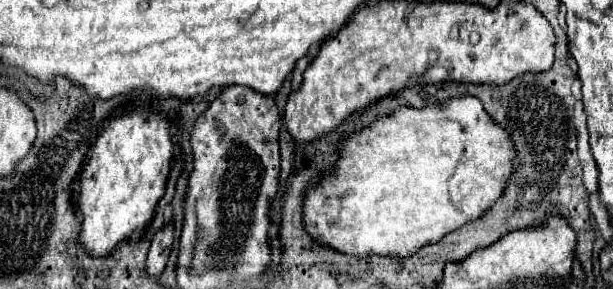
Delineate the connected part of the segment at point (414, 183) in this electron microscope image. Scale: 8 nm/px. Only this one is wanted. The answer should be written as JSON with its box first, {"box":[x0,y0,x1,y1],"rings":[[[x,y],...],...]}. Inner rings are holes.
{"box":[302,95,518,257],"rings":[[[462,95],[462,97],[452,97],[446,103],[428,103],[420,109],[416,107],[406,107],[400,105],[396,107],[396,111],[388,117],[378,117],[372,123],[368,123],[366,127],[354,131],[352,135],[344,137],[342,143],[338,145],[338,159],[334,163],[334,169],[330,175],[324,175],[316,185],[310,185],[306,189],[304,195],[304,207],[302,207],[302,217],[304,217],[304,229],[310,233],[310,237],[322,245],[328,247],[332,251],[338,253],[348,253],[348,255],[356,255],[356,257],[366,257],[366,255],[392,255],[392,257],[408,257],[414,255],[416,251],[420,251],[426,245],[438,243],[440,239],[444,239],[448,233],[460,229],[464,223],[484,215],[484,211],[488,211],[488,207],[492,207],[492,203],[496,203],[496,199],[502,195],[502,191],[508,185],[510,175],[514,173],[514,169],[518,167],[518,159],[516,159],[516,147],[508,135],[508,131],[498,125],[482,107],[480,99],[472,97],[472,95]]]}

